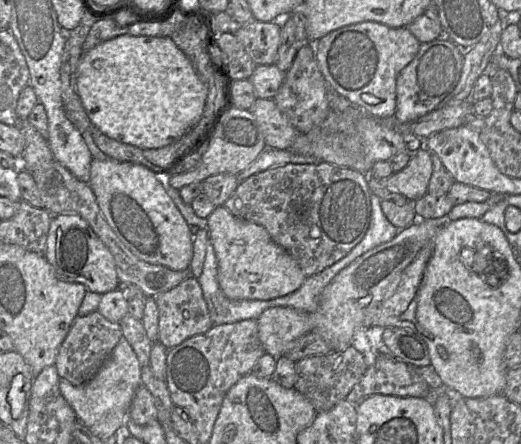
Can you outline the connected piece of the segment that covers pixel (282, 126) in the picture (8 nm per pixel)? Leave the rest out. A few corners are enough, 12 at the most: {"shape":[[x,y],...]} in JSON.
{"shape":[[273,99],[249,110],[266,148],[290,148],[298,132]]}

